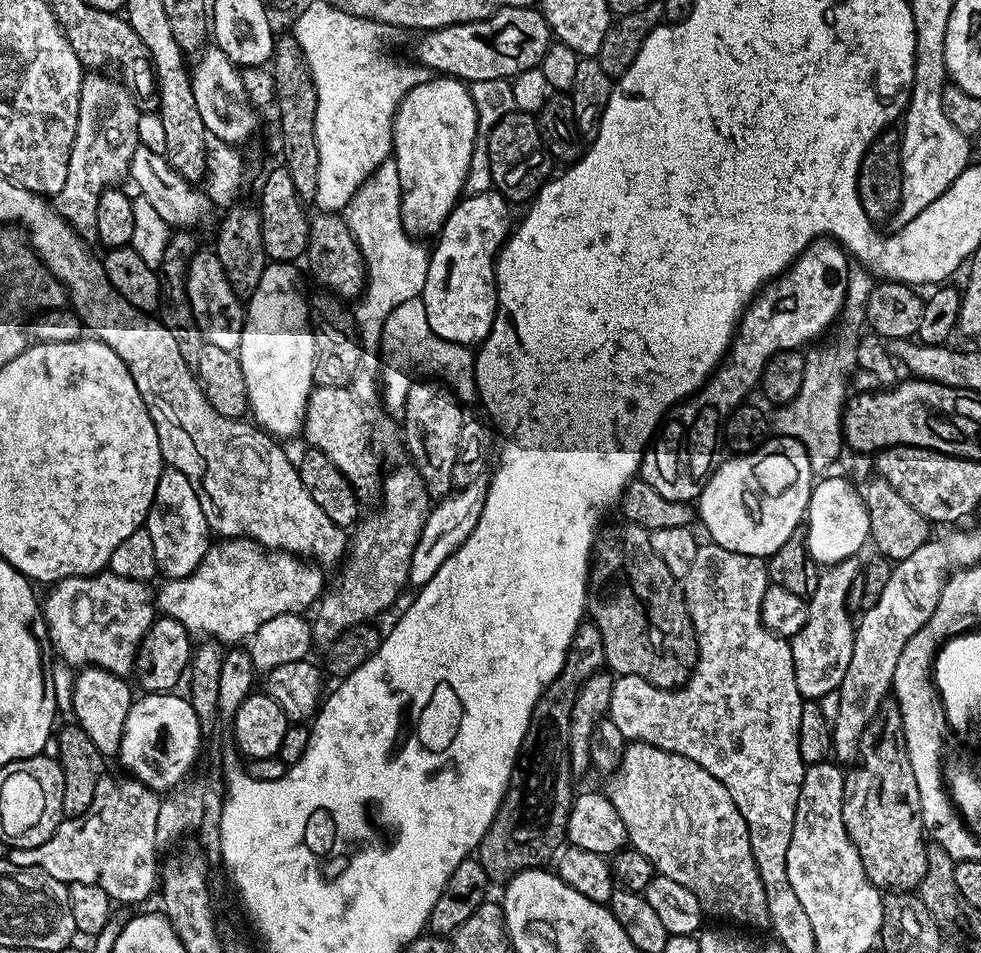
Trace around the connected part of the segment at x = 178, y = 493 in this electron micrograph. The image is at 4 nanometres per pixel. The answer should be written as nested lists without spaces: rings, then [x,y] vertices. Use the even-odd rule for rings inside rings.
[[[165,467],[158,478],[146,527],[154,541],[154,558],[161,577],[170,580],[186,578],[196,569],[198,562],[202,562],[210,547],[210,529],[206,514],[202,514],[202,502],[198,502],[198,494],[194,494],[194,486],[190,486],[190,478],[186,478],[182,470]]]

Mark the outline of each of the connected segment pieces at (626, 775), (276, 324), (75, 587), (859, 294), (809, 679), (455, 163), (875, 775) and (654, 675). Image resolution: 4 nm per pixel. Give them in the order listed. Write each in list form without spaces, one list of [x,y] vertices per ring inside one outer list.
[[[632,742],[625,747],[620,766],[609,780],[612,781],[609,782],[608,788],[606,787],[606,795],[614,806],[614,810],[618,810],[618,814],[622,818],[622,826],[626,826],[628,844],[636,848],[638,854],[646,854],[646,858],[650,858],[653,869],[659,875],[674,878],[674,882],[678,882],[678,886],[686,886],[686,890],[690,890],[690,894],[694,894],[694,898],[698,898],[700,908],[709,917],[717,916],[720,920],[729,920],[732,924],[745,924],[748,928],[767,929],[769,927],[766,890],[762,886],[762,878],[758,874],[758,866],[754,862],[754,850],[750,846],[748,827],[738,810],[738,806],[734,806],[734,798],[730,798],[730,790],[726,790],[726,786],[722,786],[722,782],[718,782],[718,778],[714,778],[714,774],[702,770],[702,766],[698,766],[698,762],[694,762],[677,752],[667,752],[653,744]]]
[[[270,262],[265,266],[258,290],[254,290],[254,294],[246,300],[246,319],[238,349],[242,374],[246,378],[251,419],[273,438],[301,435],[308,395],[314,387],[312,371],[316,351],[310,331],[310,304],[307,299],[304,301],[304,292],[300,289],[300,272],[296,267],[292,262]]]
[[[107,570],[97,572],[94,576],[71,576],[56,581],[47,589],[48,597],[42,600],[42,619],[47,639],[52,639],[57,654],[66,663],[73,664],[73,669],[95,666],[110,670],[115,676],[131,677],[136,667],[136,651],[140,649],[152,621],[158,616],[153,589],[148,588],[151,587],[143,580],[122,578]]]
[[[853,271],[848,278],[848,289],[844,299],[844,308],[840,311],[838,324],[840,333],[836,336],[832,348],[813,347],[807,353],[804,362],[804,377],[802,390],[798,390],[796,397],[783,405],[780,412],[774,416],[774,428],[781,436],[796,439],[805,447],[809,454],[810,466],[813,473],[824,474],[840,456],[840,446],[845,443],[843,434],[843,412],[846,397],[849,395],[847,384],[848,375],[857,371],[856,347],[862,335],[866,321],[866,302],[870,290],[874,287],[874,280],[867,271]]]
[[[859,559],[843,560],[827,565],[818,578],[818,586],[807,601],[808,617],[802,630],[791,637],[794,670],[800,695],[814,701],[839,689],[842,678],[846,678],[846,666],[850,666],[850,654],[854,654],[854,616],[848,606],[850,582],[861,575]]]
[[[430,78],[424,84],[414,86],[414,90],[406,94],[392,123],[392,147],[400,179],[400,221],[409,236],[432,238],[443,228],[446,218],[464,192],[464,183],[470,170],[470,158],[477,139],[476,111],[469,85],[465,81]]]
[[[895,699],[883,700],[874,718],[870,718],[866,730],[862,730],[856,766],[844,778],[842,822],[846,826],[850,842],[858,850],[858,858],[862,860],[862,870],[866,870],[866,878],[870,878],[874,887],[884,892],[910,892],[919,889],[926,874],[926,833],[918,798],[918,781],[910,766],[910,754],[906,754],[902,716]]]
[[[627,522],[619,523],[614,525],[613,528],[605,527],[597,535],[595,544],[592,545],[592,559],[588,565],[587,619],[592,621],[594,626],[598,628],[598,632],[601,635],[601,648],[605,654],[605,665],[616,676],[637,676],[659,688],[681,688],[692,676],[692,672],[696,668],[696,631],[688,613],[688,604],[684,600],[681,581],[676,580],[674,574],[670,574],[670,570],[666,570],[666,565],[662,562],[662,558],[658,558],[658,554],[654,554],[654,546],[650,546],[650,534],[645,528]]]

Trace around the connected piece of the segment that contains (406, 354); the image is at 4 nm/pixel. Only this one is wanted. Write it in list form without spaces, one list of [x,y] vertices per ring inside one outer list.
[[[423,299],[402,302],[386,318],[382,348],[392,355],[392,360],[400,368],[421,368],[421,373],[431,374],[435,379],[445,383],[461,401],[475,401],[476,391],[476,358],[471,347],[454,342],[446,342],[430,330],[430,322],[426,322],[426,310]]]

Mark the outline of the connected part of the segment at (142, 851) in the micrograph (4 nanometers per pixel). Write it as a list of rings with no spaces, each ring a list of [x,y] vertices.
[[[105,774],[98,782],[98,790],[94,790],[94,802],[90,802],[90,810],[82,816],[73,816],[60,821],[60,825],[42,846],[37,848],[12,848],[10,859],[19,868],[38,868],[50,874],[50,878],[58,878],[62,883],[70,885],[78,882],[97,884],[106,890],[113,902],[120,900],[124,904],[140,904],[148,895],[158,888],[158,860],[156,864],[156,831],[158,830],[158,810],[161,797],[143,784],[141,780],[128,774],[112,776]]]

